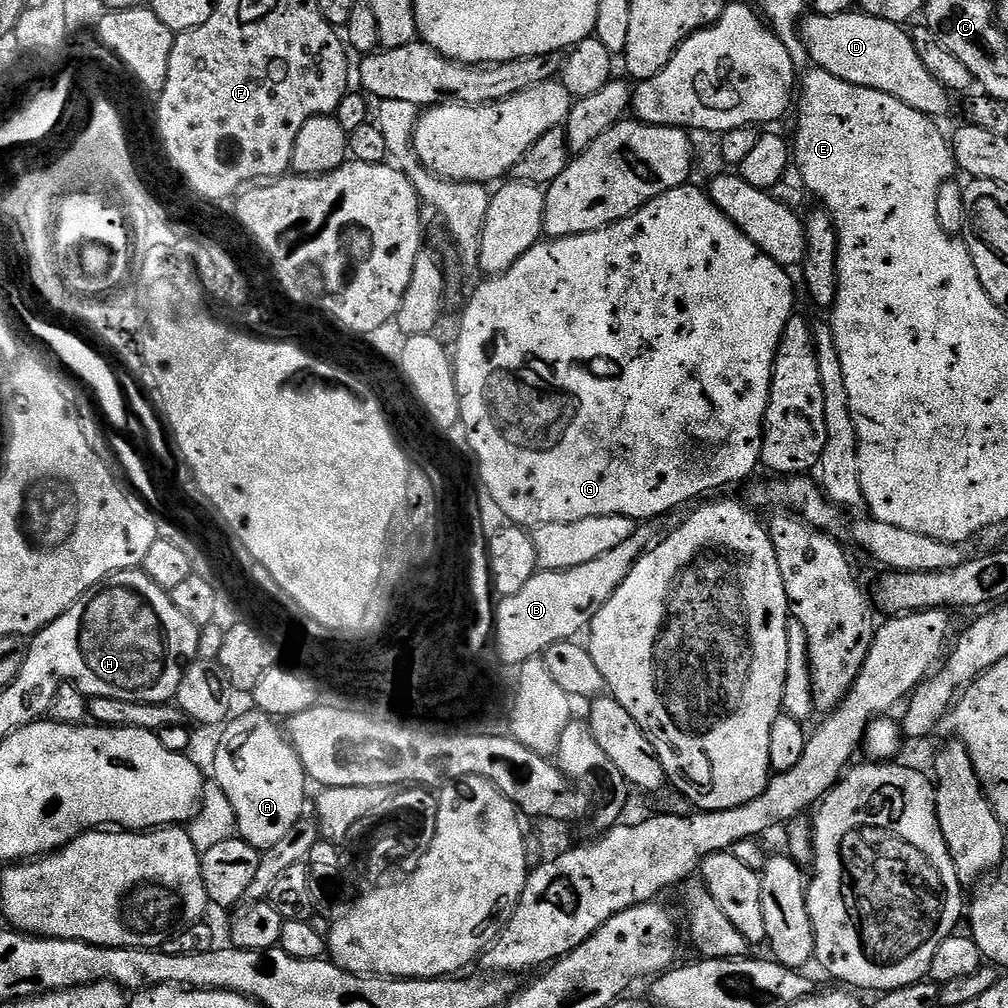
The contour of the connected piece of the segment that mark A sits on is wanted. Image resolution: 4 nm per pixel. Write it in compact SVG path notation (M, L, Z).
M251 711L245 716L238 717L236 721L233 719L223 729L225 732L220 736L216 757L212 760L212 772L216 775L215 787L222 789L226 798L230 798L230 806L234 806L239 839L245 840L258 850L263 850L274 846L274 842L282 839L290 831L290 826L294 826L294 822L298 822L305 815L304 803L308 800L310 781L304 769L304 763L298 758L295 748L288 741L281 725L279 728L276 725L279 723L265 712Z

